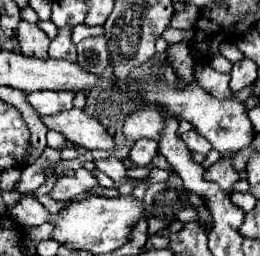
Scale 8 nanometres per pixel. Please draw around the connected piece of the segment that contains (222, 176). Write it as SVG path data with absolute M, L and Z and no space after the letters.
M222 155L208 171L206 171L206 179L214 181L216 185L220 185L220 189L230 191L232 185L240 179L238 171L232 167L232 157L234 155Z

